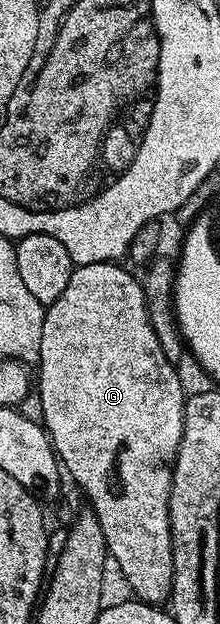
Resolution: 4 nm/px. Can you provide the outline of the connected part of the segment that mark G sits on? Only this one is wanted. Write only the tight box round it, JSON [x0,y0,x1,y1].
[35,262,187,605]

